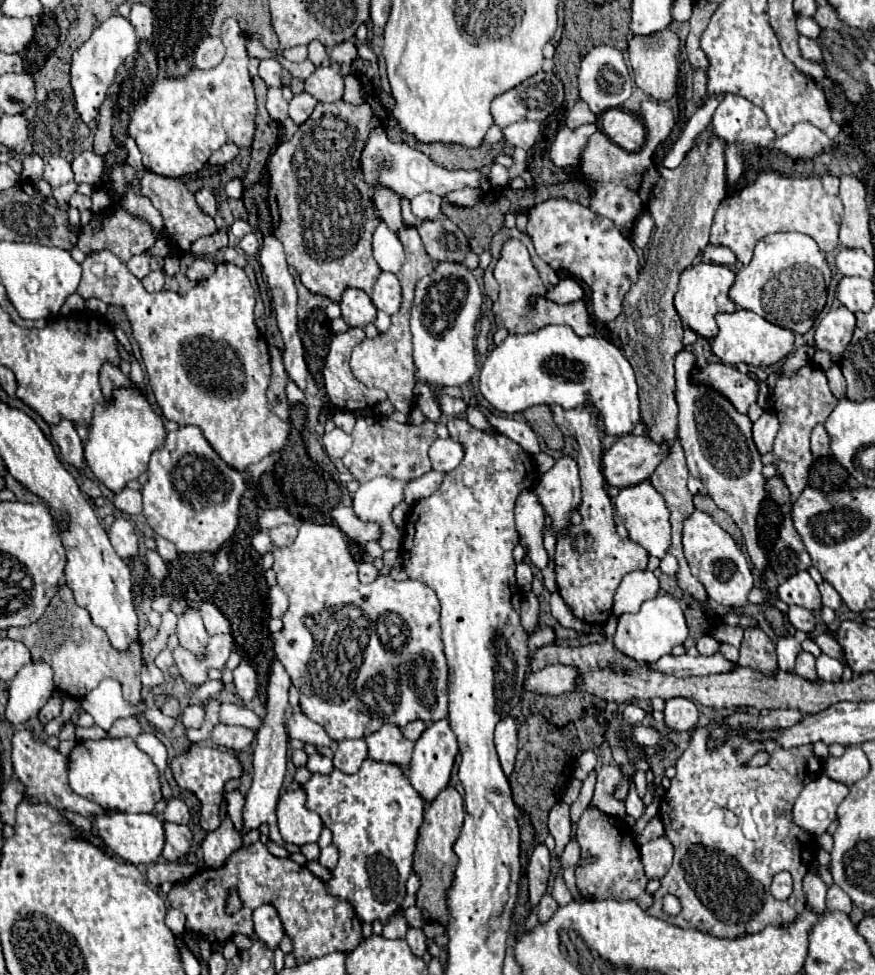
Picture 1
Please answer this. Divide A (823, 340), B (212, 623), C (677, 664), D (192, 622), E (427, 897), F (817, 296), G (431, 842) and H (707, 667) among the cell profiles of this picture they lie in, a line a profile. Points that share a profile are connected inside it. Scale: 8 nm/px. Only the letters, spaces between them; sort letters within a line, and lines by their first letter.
A
B
C H
D
E G
F

